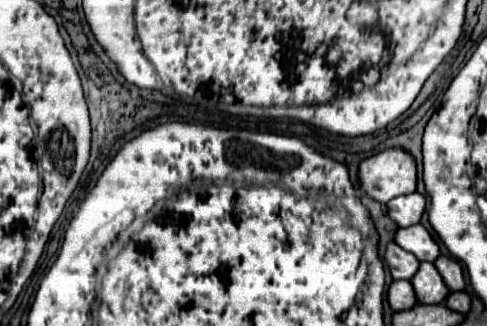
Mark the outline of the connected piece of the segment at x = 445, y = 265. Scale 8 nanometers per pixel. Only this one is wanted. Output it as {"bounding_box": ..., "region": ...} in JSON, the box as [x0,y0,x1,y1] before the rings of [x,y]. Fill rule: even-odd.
{"bounding_box":[434,257,464,291],"region":[[[438,257],[436,261],[434,261],[434,265],[436,265],[436,269],[438,269],[438,273],[442,275],[442,279],[444,279],[444,283],[448,285],[448,289],[450,291],[462,291],[464,289],[464,275],[462,275],[462,267],[460,267],[460,263],[458,261],[454,261],[454,259],[450,259],[450,257]]]}

